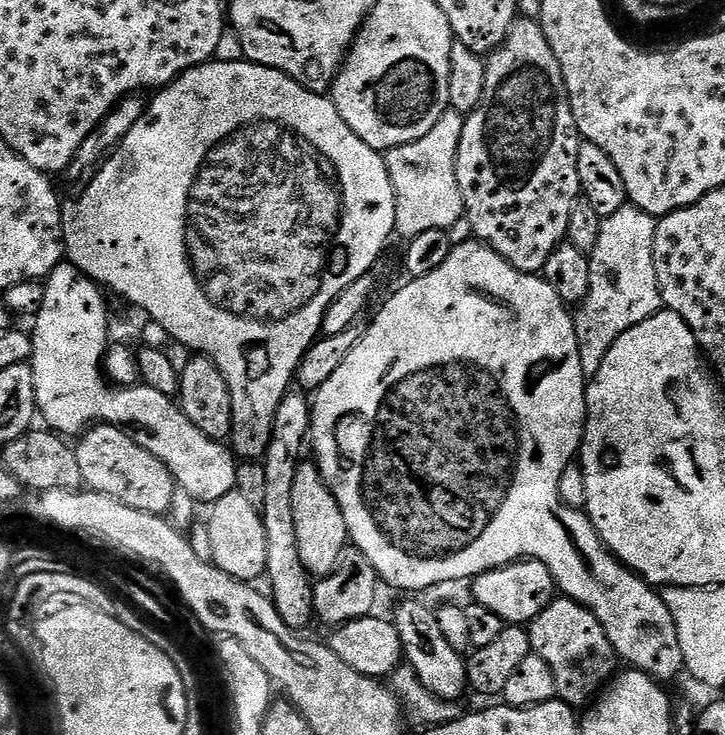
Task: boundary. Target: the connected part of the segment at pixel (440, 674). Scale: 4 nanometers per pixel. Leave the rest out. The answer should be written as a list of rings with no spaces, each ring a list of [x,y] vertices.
[[[404,598],[396,608],[394,623],[402,642],[403,659],[412,667],[417,682],[429,692],[429,697],[451,702],[458,699],[463,692],[469,691],[465,657],[446,642],[438,626],[436,613],[431,607],[428,609],[420,598]]]

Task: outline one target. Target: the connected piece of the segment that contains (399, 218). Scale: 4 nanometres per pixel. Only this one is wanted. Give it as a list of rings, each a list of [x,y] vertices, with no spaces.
[[[446,111],[430,134],[383,153],[390,186],[394,186],[397,237],[411,238],[425,230],[452,230],[459,220],[461,223],[465,219],[462,190],[458,190],[456,177],[456,155],[464,121],[461,113]]]

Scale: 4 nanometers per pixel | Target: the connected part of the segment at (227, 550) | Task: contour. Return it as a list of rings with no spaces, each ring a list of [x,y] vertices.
[[[235,491],[226,494],[226,498],[218,498],[207,512],[206,525],[213,555],[211,563],[236,580],[256,582],[259,576],[261,579],[266,573],[266,526],[259,509],[250,506],[250,502]]]

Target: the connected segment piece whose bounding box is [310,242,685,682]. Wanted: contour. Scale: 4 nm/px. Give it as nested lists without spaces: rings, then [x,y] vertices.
[[[479,242],[471,243],[457,243],[453,247],[450,258],[446,258],[446,262],[442,262],[442,266],[438,266],[438,270],[434,270],[432,273],[426,274],[417,280],[409,279],[407,281],[408,285],[405,288],[398,289],[381,306],[380,313],[372,320],[372,325],[367,325],[364,328],[363,338],[358,342],[358,346],[354,346],[354,350],[350,350],[350,355],[347,356],[346,362],[342,362],[342,366],[338,366],[338,370],[334,370],[334,374],[330,374],[330,379],[322,387],[317,388],[314,393],[314,399],[311,401],[312,426],[310,429],[310,448],[316,451],[314,463],[322,474],[324,485],[334,494],[334,498],[342,510],[342,518],[346,518],[349,541],[358,550],[362,550],[362,554],[366,554],[366,558],[370,558],[370,566],[374,566],[377,577],[383,583],[385,580],[390,587],[401,588],[404,594],[420,594],[423,588],[432,588],[435,584],[448,584],[451,580],[471,582],[477,576],[486,574],[495,568],[504,568],[507,564],[512,564],[515,560],[537,560],[538,562],[542,562],[542,566],[546,566],[546,570],[550,570],[557,589],[567,599],[577,600],[581,606],[594,614],[594,618],[598,618],[598,622],[602,622],[602,630],[606,630],[606,638],[610,638],[617,657],[623,663],[624,660],[628,663],[625,665],[631,666],[635,671],[646,672],[650,676],[655,676],[661,682],[669,682],[668,680],[674,679],[679,672],[683,673],[685,666],[682,646],[678,646],[678,630],[674,626],[674,618],[666,606],[663,595],[653,585],[648,584],[640,576],[637,576],[636,573],[629,570],[625,564],[621,564],[616,559],[616,555],[602,542],[598,530],[594,530],[592,519],[588,517],[587,511],[579,508],[566,507],[562,499],[562,491],[560,492],[560,479],[563,478],[564,471],[571,464],[573,467],[574,461],[577,459],[580,443],[584,440],[584,420],[588,416],[588,407],[586,406],[586,377],[582,374],[582,362],[578,362],[578,338],[576,337],[576,321],[573,313],[570,311],[569,305],[565,304],[564,299],[554,290],[554,286],[550,286],[545,282],[543,275],[533,274],[531,272],[519,272],[517,268],[510,266],[497,252],[489,248],[487,244],[481,244]]]

